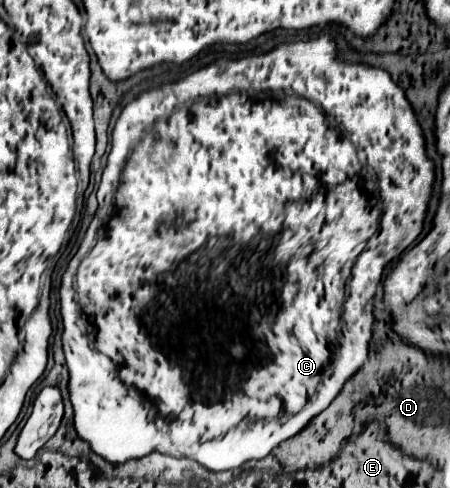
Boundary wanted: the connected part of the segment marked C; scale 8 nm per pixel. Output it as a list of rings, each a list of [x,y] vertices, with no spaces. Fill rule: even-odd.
[[[321,36],[321,38],[315,38],[315,40],[305,40],[305,42],[303,42],[303,40],[301,40],[301,42],[291,42],[291,44],[281,44],[281,46],[277,46],[277,48],[275,48],[275,50],[273,50],[273,52],[267,52],[267,54],[261,54],[261,56],[249,56],[249,58],[241,58],[241,60],[235,60],[235,62],[233,62],[233,60],[219,60],[219,62],[215,62],[215,64],[211,64],[211,66],[205,66],[205,68],[201,68],[201,70],[197,70],[197,72],[193,72],[193,74],[189,74],[189,76],[187,76],[187,78],[183,78],[183,80],[179,80],[179,82],[171,82],[171,84],[165,84],[165,86],[161,86],[161,88],[157,88],[157,90],[149,90],[149,92],[143,92],[143,94],[141,94],[141,96],[139,96],[139,98],[135,98],[135,100],[133,100],[133,102],[129,102],[129,104],[127,104],[127,106],[125,106],[125,108],[123,108],[123,112],[121,112],[121,116],[119,116],[119,120],[117,120],[117,124],[115,124],[115,128],[113,128],[113,131],[112,131],[112,143],[111,143],[111,152],[109,152],[109,158],[107,158],[107,168],[105,168],[105,172],[103,172],[103,180],[101,180],[101,186],[99,186],[99,190],[97,190],[97,200],[98,200],[98,205],[99,205],[99,208],[98,208],[98,211],[97,211],[97,214],[95,214],[95,218],[93,218],[93,222],[91,222],[91,226],[89,226],[89,230],[87,230],[87,231],[86,231],[86,234],[85,234],[85,240],[83,240],[83,244],[81,244],[81,248],[79,248],[79,249],[78,249],[78,251],[77,251],[77,253],[76,253],[76,254],[75,254],[75,255],[74,255],[74,256],[73,256],[73,257],[72,257],[72,258],[71,258],[71,260],[70,260],[70,261],[69,261],[69,263],[68,263],[68,266],[67,266],[67,268],[66,268],[66,270],[65,270],[65,272],[64,272],[64,273],[63,273],[63,275],[62,275],[62,279],[61,279],[61,285],[60,285],[60,288],[59,288],[59,302],[60,302],[60,307],[61,307],[61,286],[63,286],[63,282],[65,282],[65,278],[69,278],[69,272],[71,272],[71,278],[73,278],[73,280],[74,280],[74,278],[75,278],[75,286],[73,286],[73,288],[75,288],[75,298],[77,298],[77,302],[79,302],[79,304],[81,304],[81,310],[83,310],[83,314],[85,314],[85,316],[87,316],[87,320],[89,320],[89,322],[91,322],[91,324],[89,324],[89,322],[85,322],[85,324],[79,324],[79,322],[81,322],[81,320],[83,320],[83,316],[77,316],[77,312],[75,312],[75,314],[69,314],[69,320],[67,320],[67,324],[65,324],[65,332],[63,332],[63,350],[65,350],[65,358],[67,358],[67,368],[69,368],[69,374],[71,374],[71,380],[69,380],[69,394],[71,394],[71,402],[73,402],[73,408],[75,408],[75,430],[77,430],[77,434],[79,434],[79,438],[83,438],[83,440],[87,440],[87,442],[89,442],[89,444],[91,444],[91,450],[93,450],[93,452],[95,452],[95,454],[99,454],[99,456],[101,456],[101,458],[105,458],[105,460],[107,460],[107,462],[111,462],[111,464],[123,464],[123,462],[125,462],[125,460],[129,460],[129,458],[143,458],[143,456],[147,456],[147,454],[151,454],[151,452],[153,452],[153,450],[159,450],[159,452],[165,452],[165,454],[169,454],[169,456],[175,456],[175,458],[183,458],[183,456],[185,456],[185,458],[191,458],[191,460],[197,460],[197,462],[199,462],[199,464],[203,464],[203,466],[205,466],[205,468],[209,468],[209,470],[213,470],[213,472],[223,472],[223,470],[235,470],[235,468],[239,468],[239,466],[241,466],[241,464],[245,464],[245,462],[249,462],[249,460],[263,460],[263,458],[265,458],[265,456],[269,456],[269,454],[271,454],[271,450],[273,450],[273,448],[275,448],[275,446],[279,446],[279,442],[283,442],[283,440],[287,440],[287,438],[291,438],[291,436],[295,436],[295,434],[297,434],[297,432],[299,432],[299,430],[303,430],[303,428],[305,428],[305,426],[307,426],[307,424],[309,424],[309,420],[311,420],[311,418],[313,418],[313,416],[317,416],[317,414],[319,414],[319,412],[323,412],[323,410],[325,410],[325,408],[327,408],[327,406],[329,406],[329,404],[331,404],[331,402],[333,402],[333,400],[335,400],[335,396],[337,396],[337,394],[339,394],[339,392],[341,392],[341,386],[343,386],[343,384],[345,384],[345,382],[347,382],[347,380],[349,380],[349,378],[351,378],[351,376],[353,376],[353,374],[355,374],[355,372],[357,372],[357,370],[359,370],[359,368],[361,368],[361,366],[363,366],[363,364],[365,364],[365,360],[367,360],[367,350],[369,350],[369,340],[371,340],[371,326],[373,326],[373,314],[367,314],[367,310],[373,310],[373,306],[371,306],[371,302],[373,302],[373,296],[375,296],[375,290],[377,290],[377,284],[379,284],[379,280],[381,280],[381,274],[383,274],[383,268],[385,268],[385,266],[387,266],[387,264],[389,264],[389,262],[391,262],[391,260],[395,260],[395,258],[397,258],[397,256],[401,256],[401,252],[403,252],[403,250],[405,250],[405,248],[407,248],[407,246],[409,246],[409,244],[411,244],[411,242],[413,242],[413,240],[415,240],[415,238],[417,238],[417,236],[419,236],[419,234],[421,234],[421,226],[423,226],[423,218],[425,218],[425,212],[427,212],[427,204],[429,204],[429,198],[431,198],[431,186],[433,186],[433,162],[431,162],[431,160],[429,160],[429,158],[427,158],[427,152],[425,152],[425,140],[423,140],[423,134],[421,134],[421,126],[419,126],[419,122],[417,122],[417,118],[415,118],[415,114],[413,114],[413,108],[411,108],[411,104],[409,104],[409,100],[407,100],[407,98],[405,98],[405,92],[403,92],[403,90],[401,90],[401,88],[399,88],[399,86],[397,86],[397,84],[395,84],[395,82],[393,82],[393,80],[391,80],[391,76],[389,76],[389,74],[387,74],[387,72],[385,72],[385,70],[381,70],[381,68],[369,68],[369,66],[365,66],[365,64],[345,64],[345,62],[341,62],[341,60],[337,60],[337,48],[335,48],[335,42],[333,42],[333,40],[331,40],[331,38],[329,38],[329,36]],[[197,98],[199,98],[199,100],[203,100],[203,98],[205,98],[205,100],[203,100],[203,102],[205,102],[205,104],[203,104],[203,110],[199,110],[199,112],[201,112],[201,114],[199,114],[199,116],[197,116],[197,114],[195,114],[195,118],[193,118],[193,120],[189,120],[189,114],[185,114],[185,108],[187,108],[187,106],[183,106],[183,104],[189,104],[189,102],[195,102],[195,100],[197,100]],[[179,106],[181,106],[181,108],[183,108],[183,110],[181,110],[181,112],[179,112],[179,114],[173,114],[173,112],[175,112],[175,110],[177,110],[177,108],[179,108]],[[341,126],[345,126],[345,130],[349,130],[349,138],[353,138],[353,144],[355,144],[355,146],[357,146],[357,148],[355,148],[355,146],[353,146],[353,144],[351,144],[351,142],[349,142],[349,140],[347,140],[347,136],[345,136],[345,134],[341,134]],[[365,168],[367,168],[367,170],[369,170],[369,172],[373,172],[373,176],[374,176],[374,177],[375,177],[375,182],[376,182],[376,186],[375,186],[375,187],[376,187],[376,188],[375,188],[375,192],[374,192],[374,197],[375,197],[375,198],[377,198],[377,199],[378,199],[378,200],[375,200],[375,198],[373,198],[373,176],[369,176],[369,178],[367,178],[367,180],[363,180],[363,178],[361,178],[361,176],[359,176],[359,174],[361,174],[361,172],[365,172]],[[113,212],[115,212],[115,216],[113,216],[113,218],[111,218],[111,222],[109,222],[109,224],[107,224],[107,228],[105,228],[105,236],[103,236],[103,238],[101,238],[101,240],[99,240],[99,242],[97,242],[97,246],[95,246],[95,248],[93,248],[93,242],[95,242],[95,238],[97,238],[97,236],[95,236],[95,234],[93,234],[93,232],[95,232],[95,230],[99,230],[99,228],[101,228],[101,224],[105,224],[105,218],[109,218],[109,216],[111,216],[111,214],[113,214]],[[276,232],[277,232],[277,233],[278,233],[278,232],[283,232],[283,234],[277,234],[277,236],[275,236],[275,242],[273,242],[273,248],[275,248],[275,250],[273,250],[273,262],[269,262],[269,254],[265,254],[265,242],[261,242],[261,240],[263,240],[263,235],[272,235],[272,234],[275,234],[275,233],[276,233]],[[233,234],[238,234],[238,235],[240,235],[240,236],[241,236],[241,238],[242,238],[242,239],[241,239],[241,240],[237,240],[237,238],[233,238]],[[91,326],[93,326],[93,330],[95,330],[95,344],[93,344],[93,346],[91,346],[91,342],[89,342],[89,334],[91,334],[91,336],[93,336],[93,332],[91,332]],[[133,352],[139,352],[139,354],[141,354],[141,356],[139,356],[139,364],[141,364],[141,362],[143,362],[143,366],[151,366],[151,372],[141,372],[141,376],[153,376],[153,378],[155,378],[155,384],[159,384],[159,382],[157,382],[157,380],[161,380],[161,392],[157,392],[157,390],[153,390],[153,392],[151,392],[151,390],[147,390],[147,388],[145,388],[145,386],[137,386],[137,384],[143,384],[143,382],[139,382],[139,380],[135,380],[135,382],[133,382],[133,380],[129,380],[129,382],[131,382],[131,386],[135,386],[135,388],[137,388],[137,390],[139,390],[139,392],[143,392],[143,394],[147,394],[147,396],[149,396],[149,398],[151,398],[151,406],[155,406],[155,402],[157,402],[157,408],[159,408],[159,410],[161,410],[161,412],[159,412],[159,410],[157,410],[157,412],[145,412],[145,408],[143,408],[143,406],[145,406],[145,398],[141,398],[141,394],[137,394],[137,392],[135,392],[135,396],[129,396],[129,388],[127,388],[127,386],[125,386],[125,384],[123,384],[123,380],[121,380],[121,378],[119,378],[119,372],[117,372],[117,370],[121,370],[121,368],[123,368],[123,366],[125,366],[125,368],[129,368],[129,366],[131,366],[131,364],[133,364],[133,358],[135,358],[135,356],[133,356]],[[185,406],[201,406],[201,408],[205,408],[205,414],[203,414],[203,416],[205,416],[205,418],[201,418],[201,420],[203,420],[203,424],[205,424],[205,426],[195,426],[195,424],[191,424],[191,440],[171,440],[171,430],[169,430],[169,426],[171,426],[171,420],[169,420],[169,418],[165,418],[165,416],[161,416],[161,414],[181,414],[181,410],[185,410]],[[215,406],[217,406],[217,408],[225,408],[225,406],[231,406],[231,414],[225,414],[225,412],[223,412],[223,414],[221,414],[221,420],[223,420],[223,418],[225,418],[225,420],[227,420],[227,418],[235,418],[235,416],[237,416],[237,418],[243,418],[243,420],[245,420],[245,424],[243,424],[243,420],[241,420],[241,422],[239,422],[239,424],[237,424],[237,426],[233,426],[233,428],[229,428],[229,430],[227,430],[227,432],[221,432],[221,430],[219,430],[219,426],[209,426],[209,420],[207,420],[207,412],[209,412],[209,410],[211,410],[211,408],[215,408]]]

